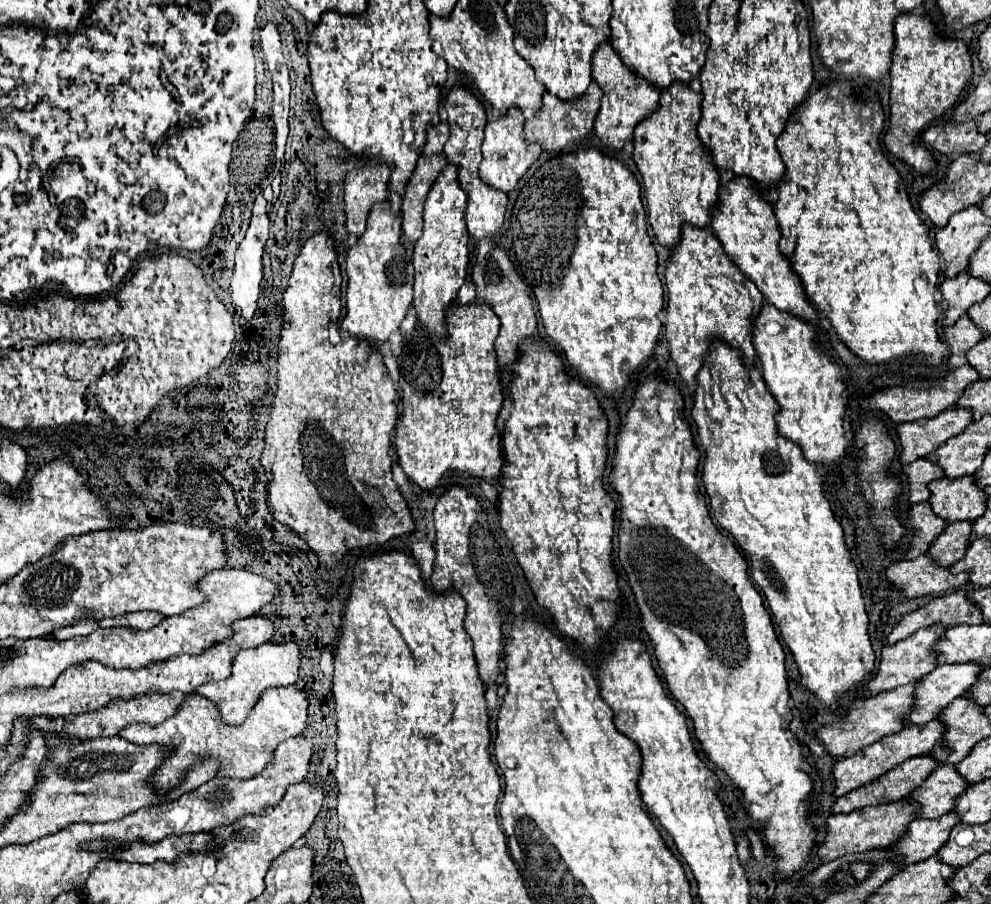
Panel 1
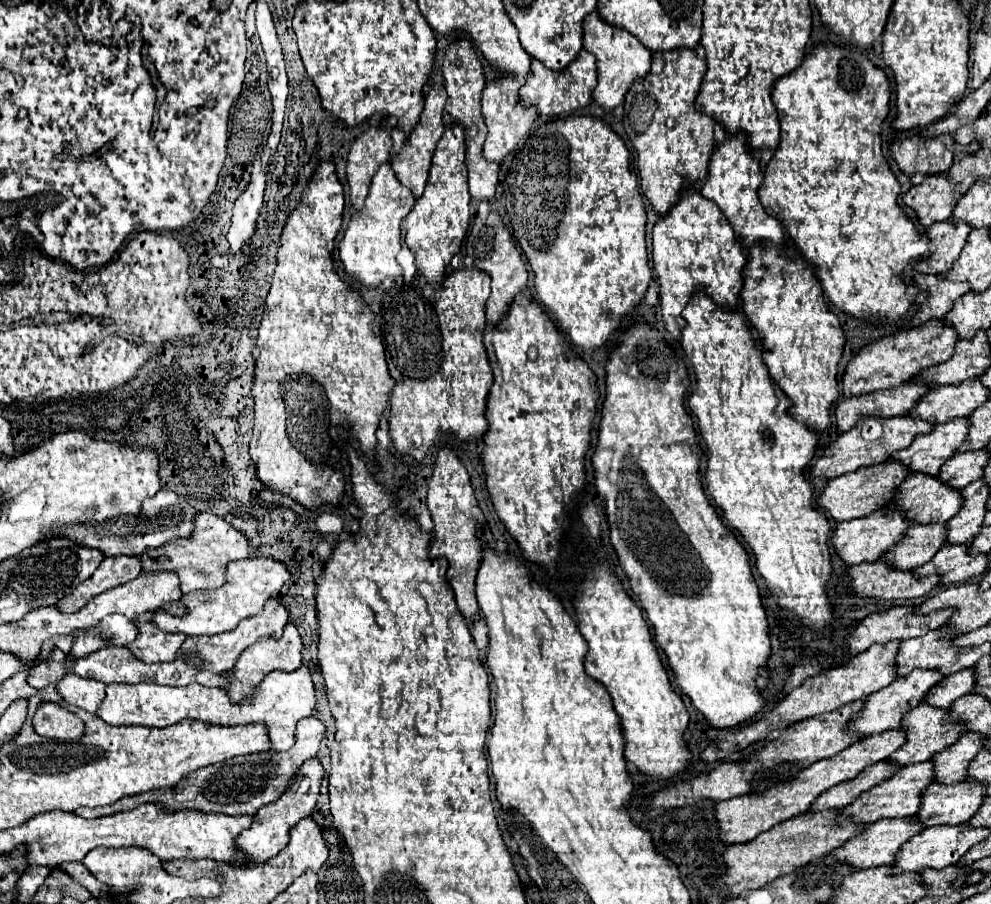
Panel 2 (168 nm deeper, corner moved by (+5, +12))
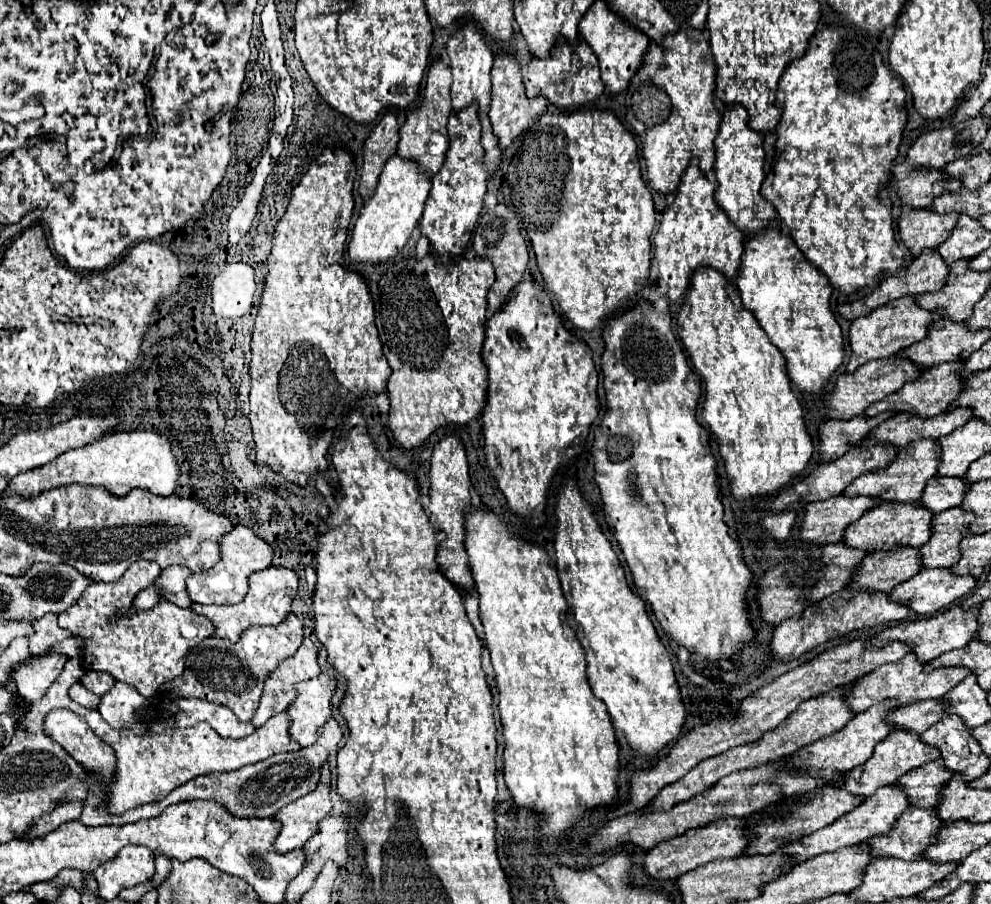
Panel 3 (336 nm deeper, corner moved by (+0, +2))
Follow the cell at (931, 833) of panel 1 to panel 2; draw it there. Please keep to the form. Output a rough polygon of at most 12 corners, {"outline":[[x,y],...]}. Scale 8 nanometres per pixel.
{"outline":[[914,818],[864,826],[830,854],[854,870],[890,866],[922,826]]}

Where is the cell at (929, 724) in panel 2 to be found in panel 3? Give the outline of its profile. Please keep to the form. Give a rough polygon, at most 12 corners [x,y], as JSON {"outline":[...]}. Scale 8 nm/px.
{"outline":[[895,730],[845,776],[843,788],[871,796],[937,760],[917,732]]}

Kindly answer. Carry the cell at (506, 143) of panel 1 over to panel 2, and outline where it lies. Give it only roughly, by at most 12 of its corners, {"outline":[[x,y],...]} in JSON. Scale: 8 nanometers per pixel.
{"outline":[[504,76],[482,92],[484,158],[502,162],[538,112],[522,108],[520,82]]}

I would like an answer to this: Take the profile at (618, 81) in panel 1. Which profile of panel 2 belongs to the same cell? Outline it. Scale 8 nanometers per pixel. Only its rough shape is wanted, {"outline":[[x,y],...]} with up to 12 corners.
{"outline":[[586,16],[584,48],[596,56],[602,108],[622,104],[652,54],[634,34]]}

